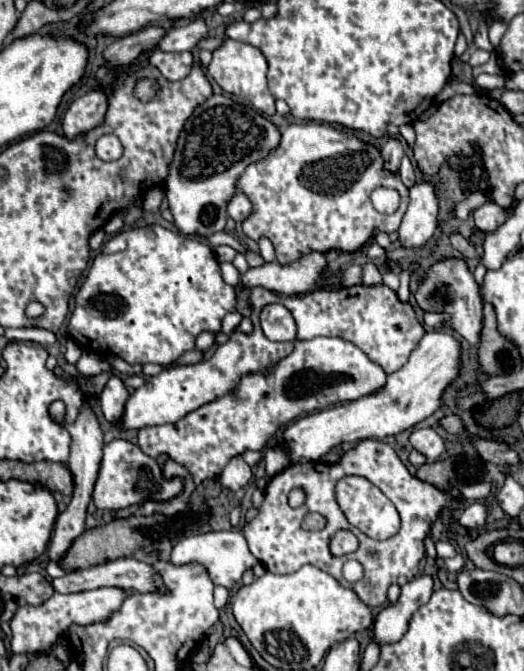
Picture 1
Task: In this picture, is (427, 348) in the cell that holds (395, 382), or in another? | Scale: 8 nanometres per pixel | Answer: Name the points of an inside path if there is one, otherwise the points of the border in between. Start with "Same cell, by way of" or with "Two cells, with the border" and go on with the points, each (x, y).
Same cell, by way of (401, 388)

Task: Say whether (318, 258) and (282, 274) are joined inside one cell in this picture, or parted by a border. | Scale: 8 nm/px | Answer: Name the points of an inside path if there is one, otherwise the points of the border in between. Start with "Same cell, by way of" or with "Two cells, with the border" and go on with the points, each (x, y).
Same cell, by way of (303, 274)

